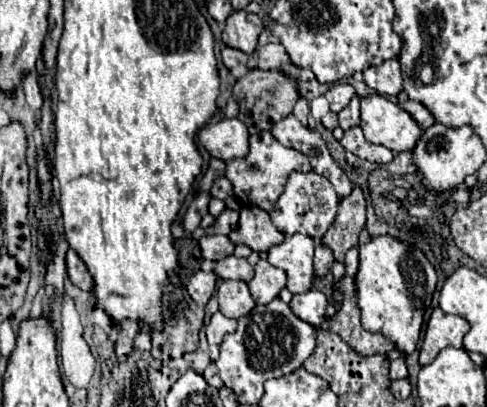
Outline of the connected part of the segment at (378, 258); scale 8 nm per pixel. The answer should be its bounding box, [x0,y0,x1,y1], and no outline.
[355,236,437,354]

